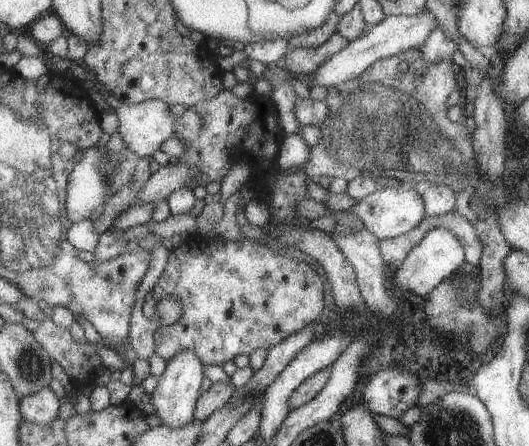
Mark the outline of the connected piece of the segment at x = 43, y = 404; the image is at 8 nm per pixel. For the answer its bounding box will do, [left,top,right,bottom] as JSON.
[22,387,61,426]

